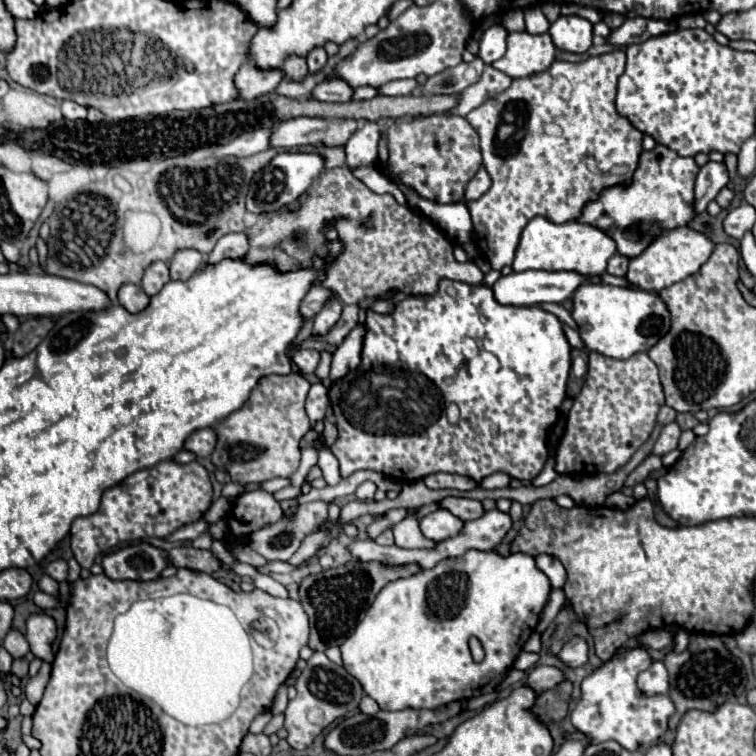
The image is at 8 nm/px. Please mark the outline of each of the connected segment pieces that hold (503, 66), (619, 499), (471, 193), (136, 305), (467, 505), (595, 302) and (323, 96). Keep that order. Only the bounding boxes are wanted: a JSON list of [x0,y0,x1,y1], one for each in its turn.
[[491,32,557,78],[605,492,633,508],[461,168,491,202],[119,284,149,312],[441,498,485,520],[573,284,671,358],[309,80,353,102]]

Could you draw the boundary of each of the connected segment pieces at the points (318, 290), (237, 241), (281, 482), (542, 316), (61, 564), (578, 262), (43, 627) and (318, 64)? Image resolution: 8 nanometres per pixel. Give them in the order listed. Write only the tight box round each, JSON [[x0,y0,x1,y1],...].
[[301,286,339,318],[207,232,249,264],[260,478,291,493],[329,278,571,484],[47,560,67,582],[513,216,617,274],[27,612,57,662],[307,46,327,72]]

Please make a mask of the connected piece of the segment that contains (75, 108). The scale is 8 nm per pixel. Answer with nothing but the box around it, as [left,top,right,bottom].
[61,100,87,120]

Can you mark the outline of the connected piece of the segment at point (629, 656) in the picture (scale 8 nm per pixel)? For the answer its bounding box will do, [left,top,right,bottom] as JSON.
[571,648,675,752]

